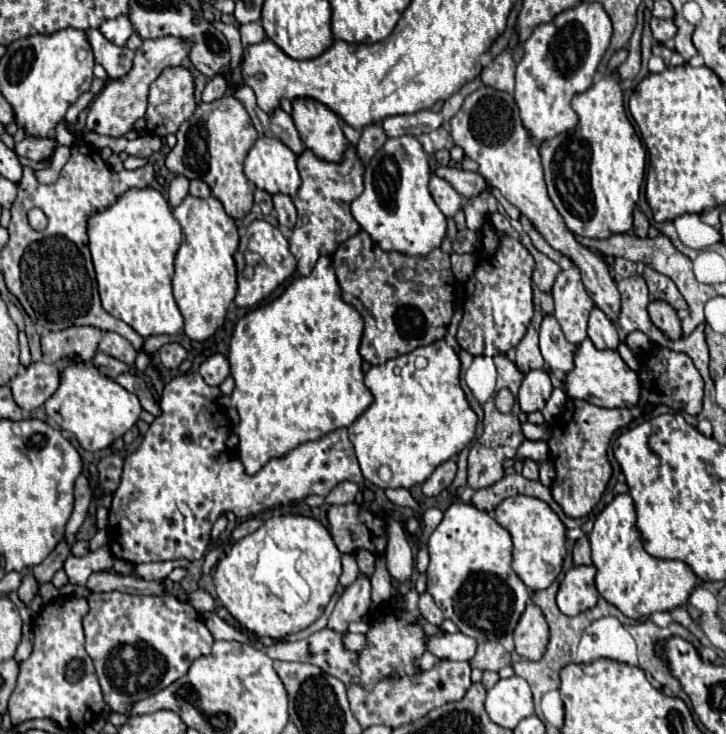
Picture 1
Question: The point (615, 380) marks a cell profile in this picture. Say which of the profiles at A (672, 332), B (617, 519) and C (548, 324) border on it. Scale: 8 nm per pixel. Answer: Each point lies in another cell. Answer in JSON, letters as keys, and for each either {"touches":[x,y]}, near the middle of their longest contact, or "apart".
{"A":"apart","B":"apart","C":{"touches":[573,360]}}

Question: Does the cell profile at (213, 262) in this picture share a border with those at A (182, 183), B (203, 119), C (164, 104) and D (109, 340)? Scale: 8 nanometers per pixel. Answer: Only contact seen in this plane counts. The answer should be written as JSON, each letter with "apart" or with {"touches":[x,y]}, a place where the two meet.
{"A":{"touches":[181,201]},"B":{"touches":[223,207]},"C":"apart","D":"apart"}

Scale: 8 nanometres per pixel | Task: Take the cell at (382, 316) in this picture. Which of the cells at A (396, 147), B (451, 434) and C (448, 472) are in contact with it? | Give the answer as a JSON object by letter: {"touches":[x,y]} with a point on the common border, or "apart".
{"A":{"touches":[394,250]},"B":{"touches":[408,352]},"C":"apart"}

